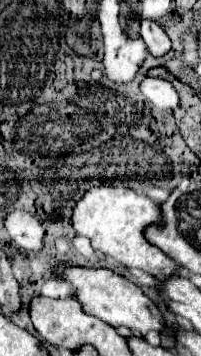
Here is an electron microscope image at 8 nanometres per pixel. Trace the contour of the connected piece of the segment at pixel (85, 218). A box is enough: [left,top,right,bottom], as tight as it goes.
[71,183,179,279]

